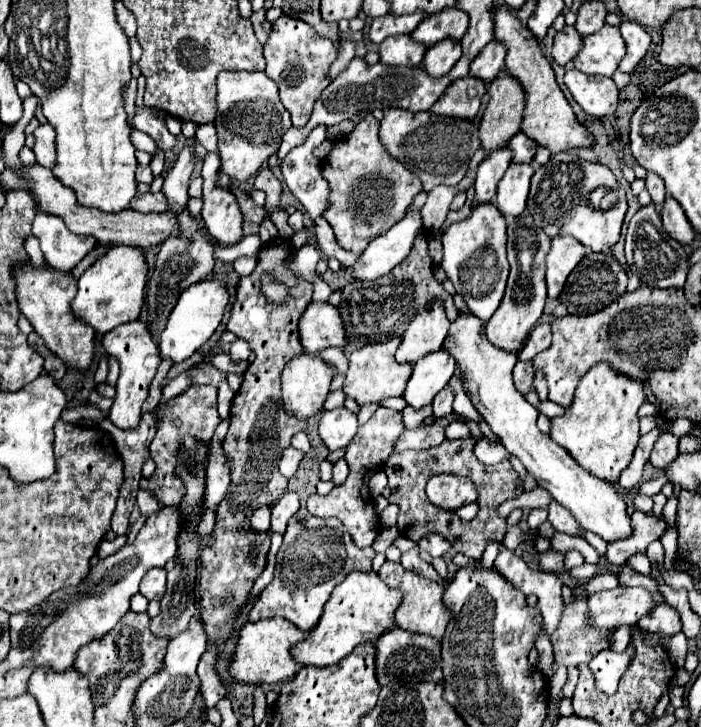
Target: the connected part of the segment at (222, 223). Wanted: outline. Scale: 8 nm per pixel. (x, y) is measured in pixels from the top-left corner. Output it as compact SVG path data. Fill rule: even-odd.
M209 154L204 159L201 176L203 178L203 220L209 234L221 246L233 246L243 238L243 214L229 190L215 185L221 166L218 154Z

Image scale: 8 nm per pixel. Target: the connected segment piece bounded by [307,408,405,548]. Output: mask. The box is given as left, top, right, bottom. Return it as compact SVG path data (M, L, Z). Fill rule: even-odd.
M377 408L375 414L369 418L369 422L365 426L359 426L359 432L357 436L351 440L351 444L345 448L345 460L347 460L347 466L349 466L349 476L345 480L343 486L337 486L333 488L327 496L311 496L307 500L307 510L313 514L313 516L319 516L319 518L339 518L343 522L343 526L347 528L347 532L351 534L353 542L359 546L359 548L365 548L365 546L371 546L377 532L381 530L381 524L379 524L379 518L375 514L375 508L373 508L373 502L369 500L369 478L379 472L389 454L393 452L393 446L395 446L395 440L405 432L403 428L403 416L401 412L393 412L389 408Z

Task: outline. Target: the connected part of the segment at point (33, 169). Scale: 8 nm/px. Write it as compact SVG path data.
M39 164L25 166L23 172L5 168L5 172L1 174L1 186L5 186L7 190L31 188L35 192L37 204L41 206L43 212L63 218L71 232L93 236L101 244L129 244L129 246L149 248L149 246L159 246L159 244L163 244L163 240L179 234L179 222L177 222L175 214L171 214L171 212L143 214L143 212L135 212L129 208L129 210L115 212L115 214L103 214L101 210L95 210L95 208L83 208L77 204L75 194L69 188L65 188L63 184L59 184L59 180L55 180L53 174Z

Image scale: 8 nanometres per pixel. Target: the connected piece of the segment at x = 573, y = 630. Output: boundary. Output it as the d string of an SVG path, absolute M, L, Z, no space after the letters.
M577 584L577 586L571 588L571 596L573 596L573 602L565 604L563 620L559 622L559 628L551 634L551 644L553 644L553 654L555 654L557 664L579 666L579 664L591 662L591 656L599 654L601 650L611 650L609 634L613 630L591 628L591 624L587 624L587 594L585 594L585 590L583 590L581 584Z

